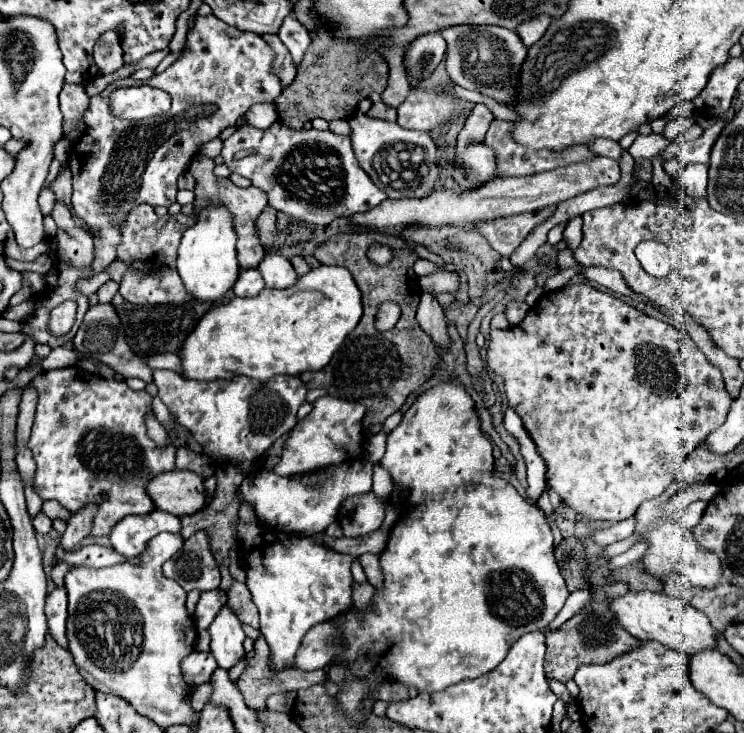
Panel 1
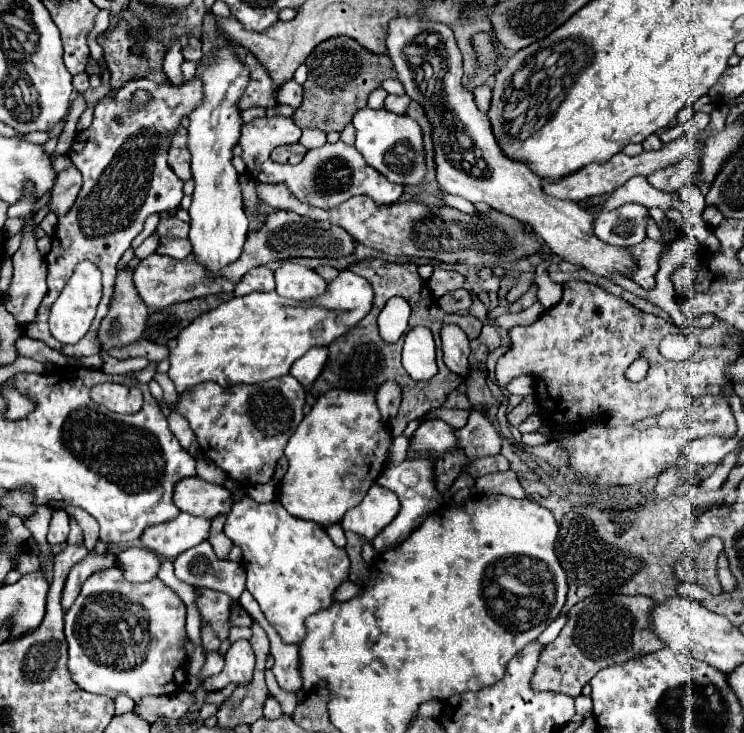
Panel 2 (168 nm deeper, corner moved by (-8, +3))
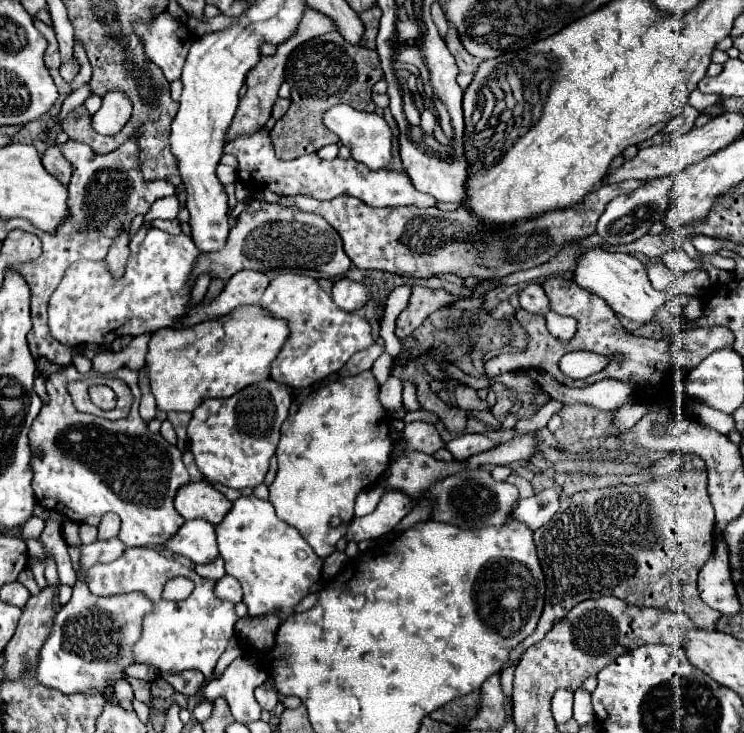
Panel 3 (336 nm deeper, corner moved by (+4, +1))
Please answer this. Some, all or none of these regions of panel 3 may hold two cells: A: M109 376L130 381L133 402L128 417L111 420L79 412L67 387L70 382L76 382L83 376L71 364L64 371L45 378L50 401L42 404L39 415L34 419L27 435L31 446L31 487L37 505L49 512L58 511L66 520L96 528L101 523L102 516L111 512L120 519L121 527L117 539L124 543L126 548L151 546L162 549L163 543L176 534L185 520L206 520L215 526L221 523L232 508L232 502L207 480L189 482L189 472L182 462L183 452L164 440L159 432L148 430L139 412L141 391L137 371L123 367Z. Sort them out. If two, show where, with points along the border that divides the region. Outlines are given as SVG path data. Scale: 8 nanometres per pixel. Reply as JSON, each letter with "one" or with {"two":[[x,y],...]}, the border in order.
{"A":{"two":[[189,482],[186,482],[175,493],[173,498],[175,510],[185,519]]}}

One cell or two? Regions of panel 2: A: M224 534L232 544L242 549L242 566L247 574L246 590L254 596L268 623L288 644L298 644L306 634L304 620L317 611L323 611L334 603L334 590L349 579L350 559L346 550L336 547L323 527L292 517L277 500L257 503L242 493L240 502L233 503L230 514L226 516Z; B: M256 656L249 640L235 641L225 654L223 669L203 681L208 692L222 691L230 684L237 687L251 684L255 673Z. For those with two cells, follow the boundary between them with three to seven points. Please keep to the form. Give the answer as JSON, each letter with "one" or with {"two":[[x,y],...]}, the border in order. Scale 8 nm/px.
{"A":"one","B":"one"}

